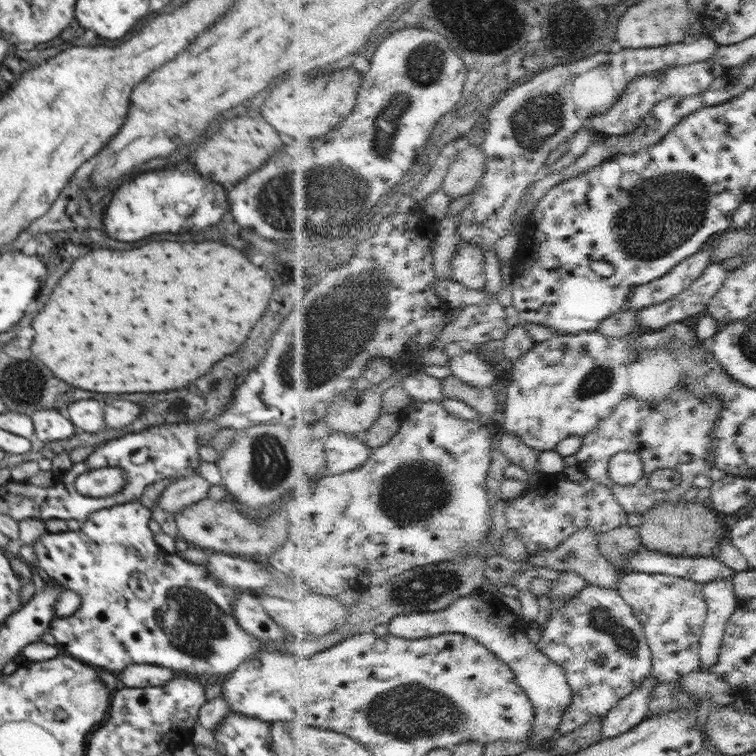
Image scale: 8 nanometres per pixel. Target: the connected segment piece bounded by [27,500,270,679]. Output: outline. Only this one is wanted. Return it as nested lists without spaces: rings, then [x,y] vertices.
[[[130,501],[88,514],[80,530],[49,532],[35,540],[34,551],[27,556],[63,589],[82,596],[82,604],[70,616],[53,618],[49,631],[56,639],[60,654],[108,670],[124,671],[131,665],[154,665],[172,670],[176,675],[207,678],[234,673],[242,662],[270,645],[250,637],[233,618],[233,599],[240,594],[234,586],[218,582],[202,564],[188,562],[168,553],[156,544],[148,527],[152,512],[140,501]]]

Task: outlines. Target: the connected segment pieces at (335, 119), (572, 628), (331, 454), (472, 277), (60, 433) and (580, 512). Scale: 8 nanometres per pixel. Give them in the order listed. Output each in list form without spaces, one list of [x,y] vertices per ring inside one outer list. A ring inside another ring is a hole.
[[[348,68],[348,70],[340,70],[338,74],[326,74],[326,76],[320,76],[312,82],[282,82],[278,84],[274,90],[272,90],[272,96],[268,96],[262,104],[262,116],[266,118],[266,122],[270,126],[274,126],[278,132],[282,134],[288,134],[292,138],[314,138],[314,136],[324,136],[328,134],[332,128],[336,128],[344,118],[348,118],[354,108],[358,106],[358,94],[360,94],[360,88],[362,88],[362,74],[354,68]]]
[[[587,584],[567,604],[542,626],[543,636],[539,648],[554,662],[564,666],[574,691],[574,702],[561,724],[563,734],[573,733],[594,719],[608,716],[622,699],[634,693],[653,675],[654,657],[641,619],[634,608],[623,598],[619,588]]]
[[[344,431],[322,433],[328,452],[329,474],[338,475],[363,467],[372,456],[374,448],[358,435]]]
[[[472,241],[460,243],[458,255],[452,259],[455,278],[476,290],[484,291],[486,278],[486,249]]]
[[[40,410],[32,414],[32,420],[35,442],[67,440],[76,437],[79,432],[74,424],[68,418],[64,418],[58,410]]]
[[[588,477],[583,482],[560,480],[554,488],[554,494],[534,492],[534,487],[520,495],[518,500],[510,499],[506,502],[509,531],[520,533],[530,554],[556,550],[584,527],[592,527],[600,534],[629,524],[629,511],[614,494],[614,487],[592,478]]]

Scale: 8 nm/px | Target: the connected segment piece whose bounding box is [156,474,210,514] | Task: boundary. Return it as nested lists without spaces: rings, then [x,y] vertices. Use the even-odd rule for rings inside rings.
[[[199,474],[190,479],[178,479],[166,487],[159,496],[156,507],[176,514],[176,511],[182,511],[184,507],[206,499],[209,486],[209,482]]]

